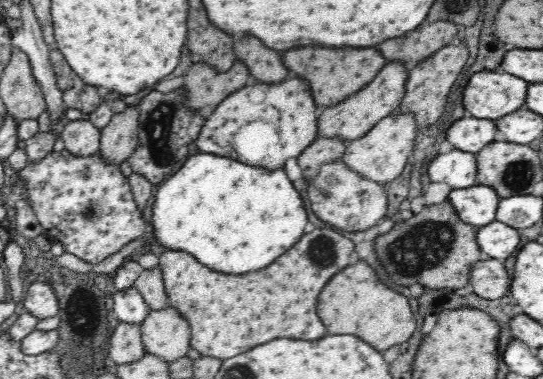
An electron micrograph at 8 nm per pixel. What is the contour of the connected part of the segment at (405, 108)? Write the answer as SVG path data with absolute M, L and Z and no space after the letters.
M456 41L434 52L425 61L409 67L403 98L399 101L397 112L399 114L413 115L417 131L431 127L441 118L451 86L457 80L457 76L461 74L467 58L469 58L467 47L463 45L463 42Z

